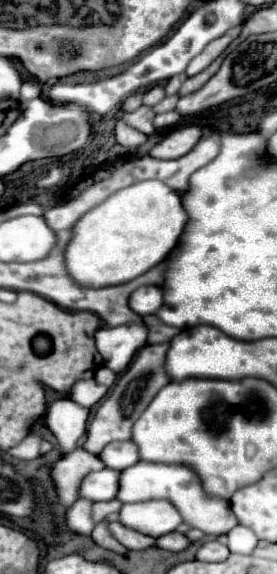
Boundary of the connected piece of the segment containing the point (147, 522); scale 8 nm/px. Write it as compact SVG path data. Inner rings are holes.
M166 500L124 504L118 520L126 528L136 528L136 532L144 532L146 536L156 536L156 538L174 532L182 524L180 514Z

